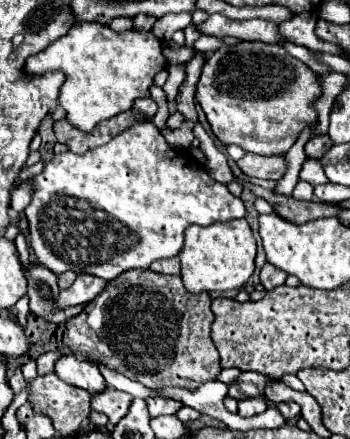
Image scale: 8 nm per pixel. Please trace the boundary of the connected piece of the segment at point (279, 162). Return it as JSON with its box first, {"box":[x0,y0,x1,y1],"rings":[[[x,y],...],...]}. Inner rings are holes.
{"box":[238,154,286,180],"rings":[[[246,154],[242,160],[238,160],[238,166],[244,174],[254,178],[268,178],[268,180],[280,180],[286,174],[286,154],[282,156],[258,156],[258,154]]]}

